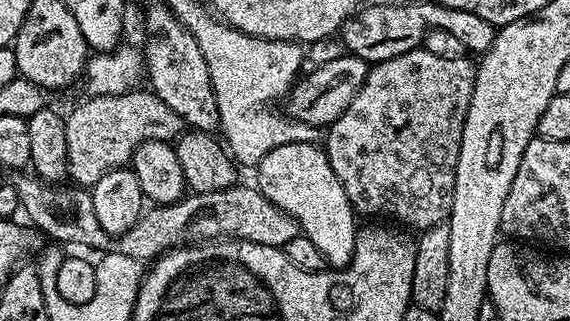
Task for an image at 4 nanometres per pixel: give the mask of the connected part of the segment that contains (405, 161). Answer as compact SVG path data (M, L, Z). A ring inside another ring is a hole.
M416 49L374 64L368 70L367 80L357 97L353 97L349 109L330 124L328 131L331 132L325 142L329 165L351 198L352 207L384 211L418 229L435 227L450 216L462 127L475 88L476 68L463 58L437 57L424 49Z

